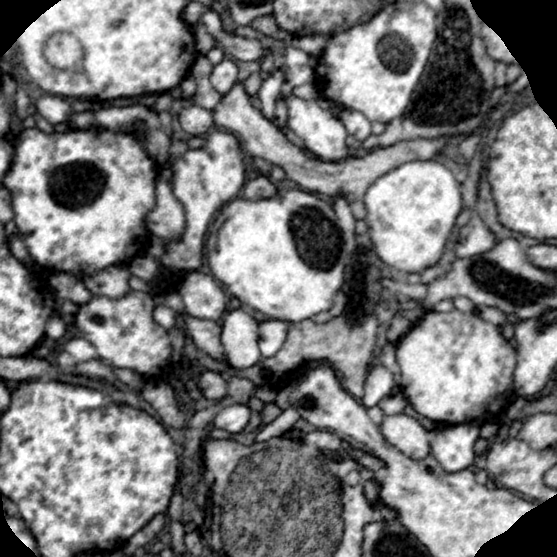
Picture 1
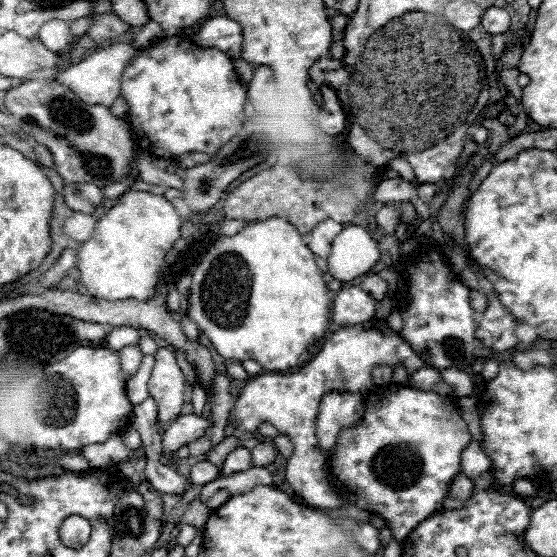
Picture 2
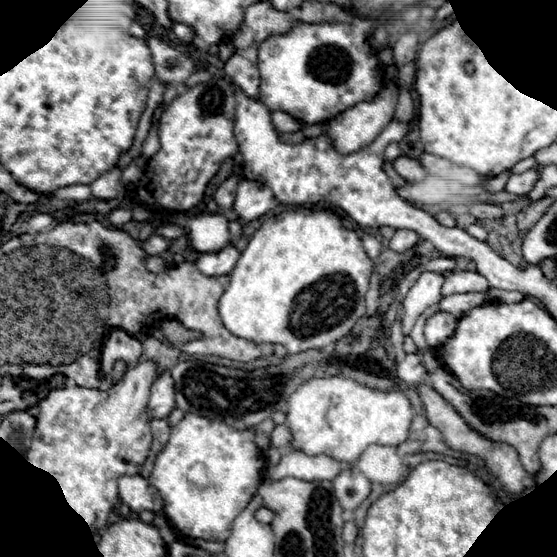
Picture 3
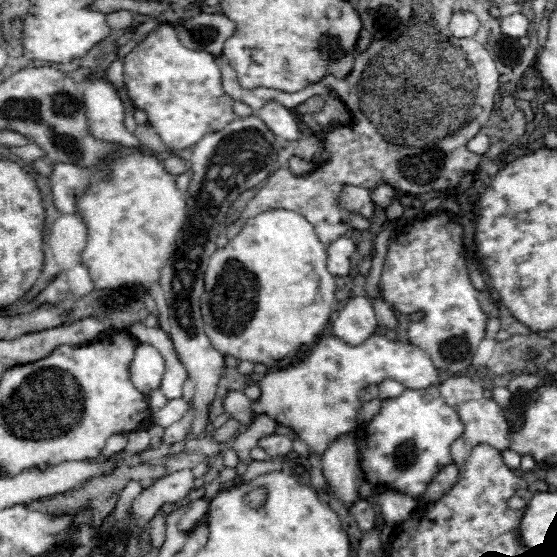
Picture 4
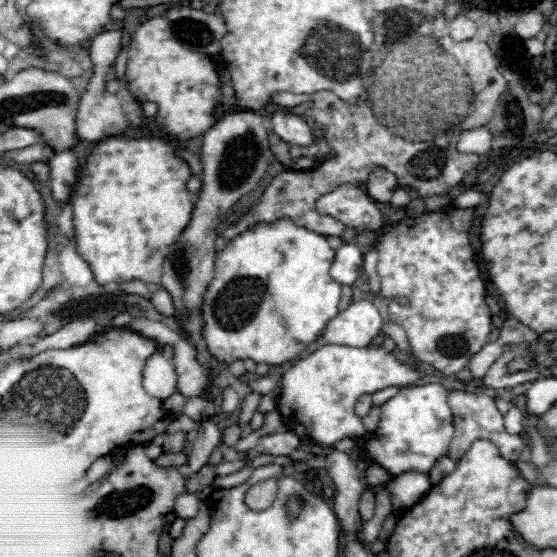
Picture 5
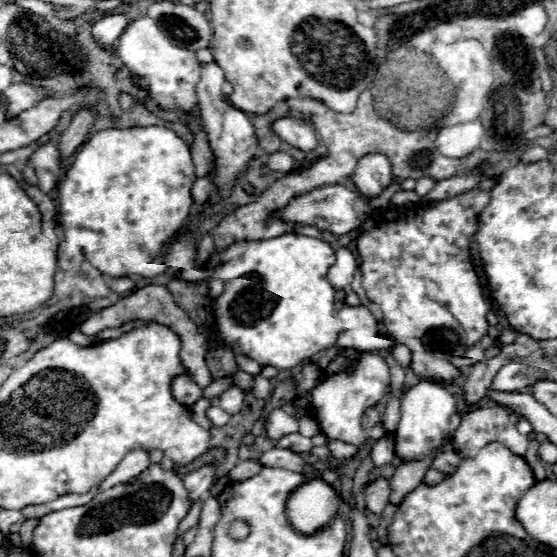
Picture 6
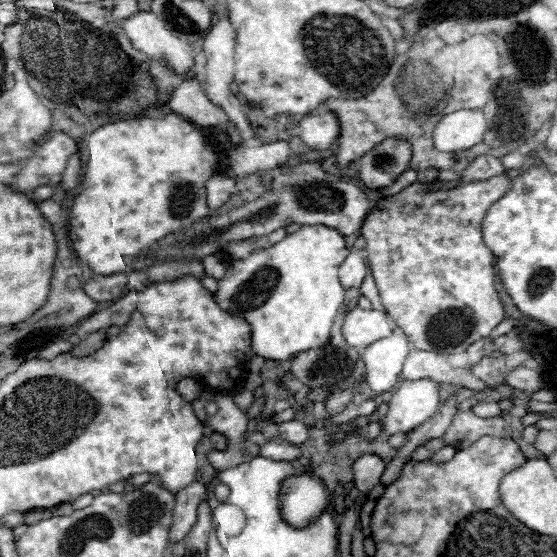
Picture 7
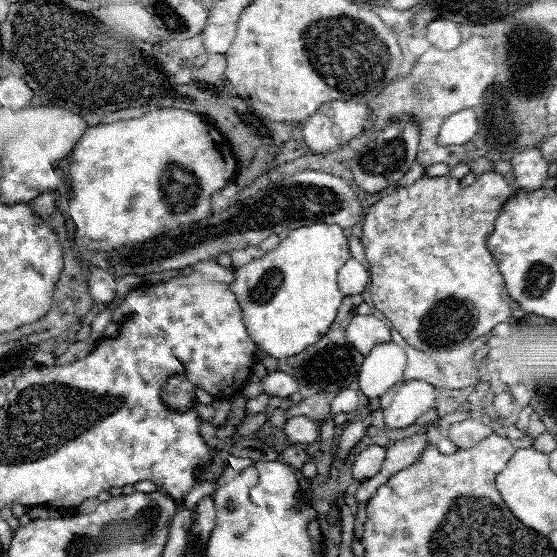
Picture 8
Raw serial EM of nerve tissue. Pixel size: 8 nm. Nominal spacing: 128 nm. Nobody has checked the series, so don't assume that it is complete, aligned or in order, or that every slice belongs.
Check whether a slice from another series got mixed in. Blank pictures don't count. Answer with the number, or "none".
none

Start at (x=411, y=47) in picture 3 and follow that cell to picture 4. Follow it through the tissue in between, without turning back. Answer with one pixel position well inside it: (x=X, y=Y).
(x=364, y=511)

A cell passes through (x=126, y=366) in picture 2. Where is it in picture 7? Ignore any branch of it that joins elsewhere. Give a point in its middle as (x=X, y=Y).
(x=191, y=389)

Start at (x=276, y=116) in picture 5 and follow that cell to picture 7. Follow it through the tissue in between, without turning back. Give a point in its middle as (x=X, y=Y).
(x=320, y=130)

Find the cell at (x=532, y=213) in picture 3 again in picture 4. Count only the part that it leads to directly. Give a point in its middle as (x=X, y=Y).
(x=157, y=527)

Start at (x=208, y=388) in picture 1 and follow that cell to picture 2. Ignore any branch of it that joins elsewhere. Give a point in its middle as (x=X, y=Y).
(x=388, y=218)

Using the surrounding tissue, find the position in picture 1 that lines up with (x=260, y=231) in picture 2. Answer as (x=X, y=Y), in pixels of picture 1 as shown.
(x=321, y=307)

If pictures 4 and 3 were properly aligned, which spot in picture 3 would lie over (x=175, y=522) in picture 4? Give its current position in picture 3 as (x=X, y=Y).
(x=529, y=192)

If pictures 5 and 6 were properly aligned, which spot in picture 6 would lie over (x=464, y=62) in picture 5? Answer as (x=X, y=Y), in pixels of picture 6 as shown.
(x=455, y=60)

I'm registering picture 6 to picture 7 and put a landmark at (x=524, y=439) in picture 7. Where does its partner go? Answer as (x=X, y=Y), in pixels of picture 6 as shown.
(x=535, y=449)

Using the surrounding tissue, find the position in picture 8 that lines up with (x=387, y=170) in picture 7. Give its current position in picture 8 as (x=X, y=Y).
(x=383, y=170)

